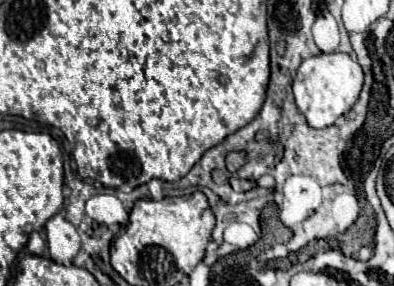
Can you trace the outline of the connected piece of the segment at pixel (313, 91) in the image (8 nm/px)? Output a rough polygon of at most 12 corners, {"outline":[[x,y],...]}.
{"outline":[[320,53],[294,77],[314,129],[350,111],[364,83],[350,55]]}

